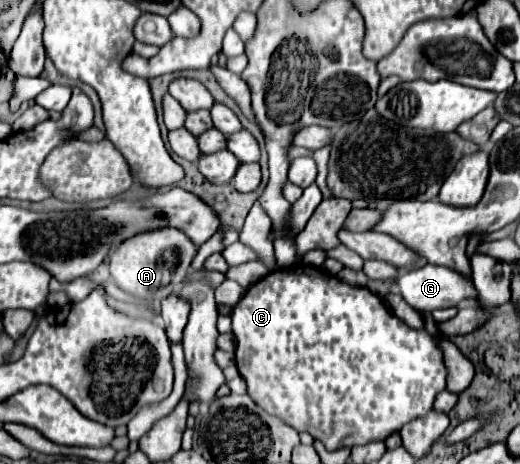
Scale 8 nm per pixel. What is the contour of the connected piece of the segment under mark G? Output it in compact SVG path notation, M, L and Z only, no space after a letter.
M424 265L420 269L412 269L408 273L402 273L398 279L400 295L404 301L414 307L416 311L434 311L434 309L444 309L444 307L458 307L462 301L476 301L476 289L472 285L470 277L460 277L456 275L454 269L444 269L440 265Z

